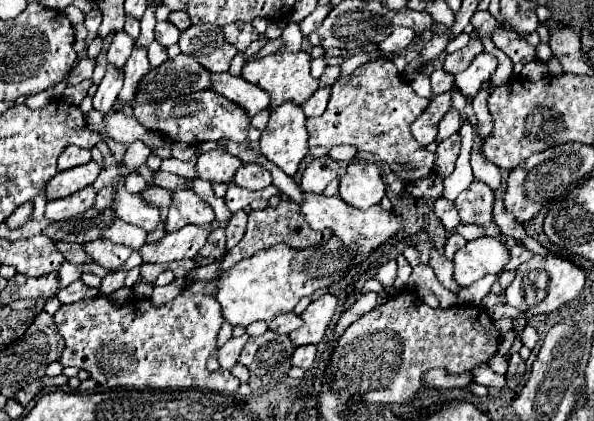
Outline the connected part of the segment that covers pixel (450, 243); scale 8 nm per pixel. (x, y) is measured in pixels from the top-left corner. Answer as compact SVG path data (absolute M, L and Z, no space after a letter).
M453 233L449 239L447 239L447 243L445 243L445 249L443 249L443 255L447 257L447 259L453 259L453 255L455 255L455 251L457 249L461 249L463 245L465 245L467 241L461 237L461 235L457 235L457 233Z

